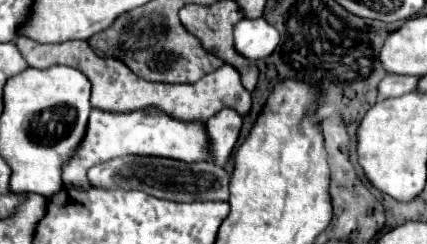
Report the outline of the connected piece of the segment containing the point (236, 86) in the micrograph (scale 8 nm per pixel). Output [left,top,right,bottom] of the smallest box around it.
[17,36,251,122]

